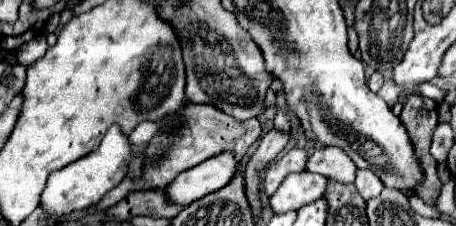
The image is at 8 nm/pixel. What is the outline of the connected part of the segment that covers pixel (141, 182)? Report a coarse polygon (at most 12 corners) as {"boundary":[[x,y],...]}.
{"boundary":[[214,105],[182,107],[168,153],[98,203],[134,189],[164,189],[178,173],[224,151],[240,161],[260,139],[256,117],[238,121]]}

